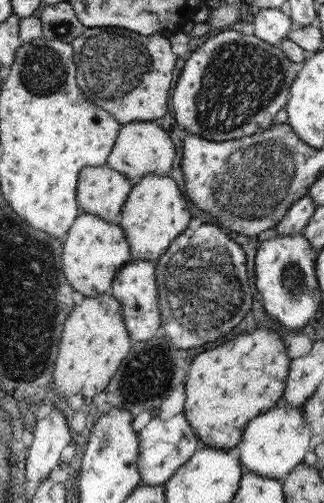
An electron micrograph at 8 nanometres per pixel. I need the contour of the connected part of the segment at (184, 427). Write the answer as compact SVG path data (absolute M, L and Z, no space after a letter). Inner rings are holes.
M177 413L166 421L161 421L156 414L153 414L149 423L137 433L137 441L139 441L137 471L140 484L147 486L164 485L200 447L193 429L187 425L182 413Z

